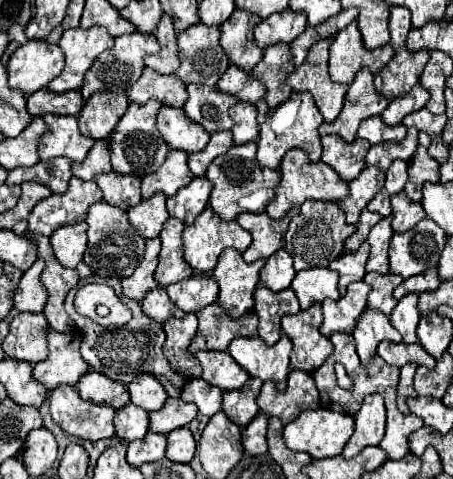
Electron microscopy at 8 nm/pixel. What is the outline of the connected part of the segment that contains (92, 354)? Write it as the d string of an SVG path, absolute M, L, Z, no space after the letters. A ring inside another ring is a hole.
M88 276L84 280L80 280L80 284L76 288L72 288L66 296L66 312L72 316L72 320L76 322L78 326L78 332L82 336L82 346L80 346L80 354L84 358L84 362L90 366L90 370L94 372L100 372L120 384L130 384L134 376L138 374L154 374L154 376L166 376L176 388L180 388L186 378L184 376L176 376L170 366L168 366L168 360L164 358L162 354L162 344L164 344L164 332L162 332L162 326L154 324L152 322L152 328L150 328L150 318L146 318L146 314L142 314L142 308L138 302L126 298L120 290L120 280L118 278L98 278L98 276ZM88 282L106 282L108 286L114 288L114 292L120 296L120 300L132 310L132 320L124 326L108 326L108 328L102 328L98 326L96 322L80 316L76 310L74 310L74 296L78 292L78 288L82 288L84 284Z

